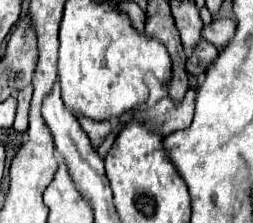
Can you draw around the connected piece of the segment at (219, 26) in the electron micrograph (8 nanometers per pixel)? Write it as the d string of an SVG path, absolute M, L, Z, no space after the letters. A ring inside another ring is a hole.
M213 19L209 25L203 27L203 39L213 43L217 49L225 47L233 35L235 35L233 19Z

